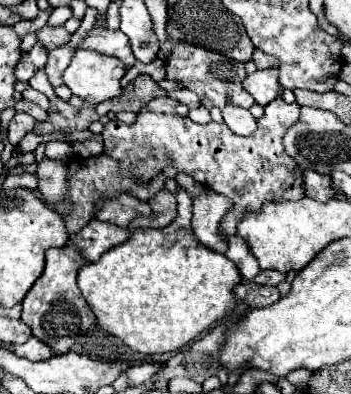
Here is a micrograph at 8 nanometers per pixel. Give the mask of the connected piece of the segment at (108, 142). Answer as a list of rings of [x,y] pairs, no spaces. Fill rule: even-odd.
[[[157,97],[157,99],[149,101],[149,105],[145,105],[139,111],[137,121],[131,127],[127,127],[125,123],[119,123],[119,121],[109,121],[105,125],[105,129],[103,129],[105,155],[115,157],[115,161],[119,161],[121,173],[125,173],[125,177],[133,177],[135,181],[149,183],[157,173],[163,171],[163,167],[167,165],[167,157],[169,157],[177,165],[177,171],[183,171],[183,173],[191,175],[197,183],[213,189],[219,195],[225,195],[233,203],[233,209],[241,211],[241,213],[259,211],[265,201],[287,201],[287,199],[297,201],[297,199],[305,197],[303,171],[283,149],[285,131],[299,119],[301,107],[297,103],[285,103],[281,97],[271,101],[265,107],[263,117],[257,119],[257,131],[249,137],[239,137],[239,135],[231,133],[231,129],[225,123],[209,121],[207,125],[197,125],[189,117],[179,117],[173,111],[175,105],[177,105],[177,101],[173,97]]]

